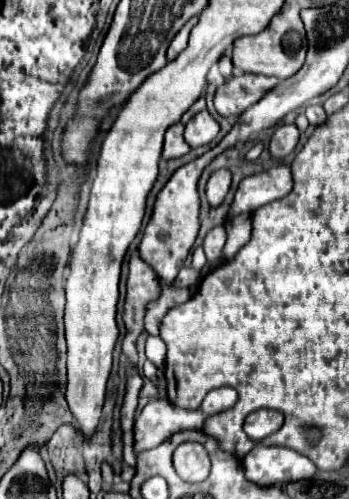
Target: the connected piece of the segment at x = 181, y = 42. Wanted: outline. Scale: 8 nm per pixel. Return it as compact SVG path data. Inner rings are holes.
M197 17L189 19L189 23L185 23L185 27L175 35L175 39L171 41L169 49L167 49L167 61L173 61L185 47L187 47L187 41L189 41L189 33L193 29L193 25L197 23Z

